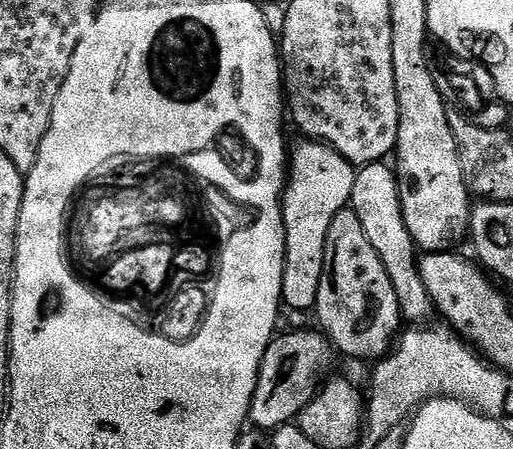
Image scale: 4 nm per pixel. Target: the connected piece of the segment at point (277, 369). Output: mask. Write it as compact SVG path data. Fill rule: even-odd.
M295 328L287 332L291 334L280 333L267 345L267 351L261 360L249 415L250 425L256 431L273 432L278 426L294 423L299 413L320 389L319 373L330 368L333 347L322 333L312 330Z

